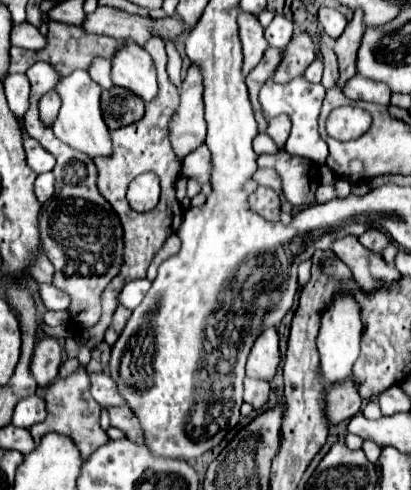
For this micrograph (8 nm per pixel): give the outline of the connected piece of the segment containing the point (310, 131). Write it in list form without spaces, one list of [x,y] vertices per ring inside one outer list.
[[[293,78],[289,84],[281,86],[275,84],[273,80],[269,80],[261,92],[259,92],[259,102],[263,106],[263,112],[267,116],[279,116],[279,114],[287,114],[293,122],[291,126],[291,134],[285,142],[285,152],[293,154],[293,156],[303,156],[309,158],[315,164],[325,164],[327,158],[327,144],[325,140],[319,136],[317,132],[317,118],[319,118],[319,110],[321,110],[321,102],[325,96],[325,88],[323,84],[313,84],[305,78]]]

